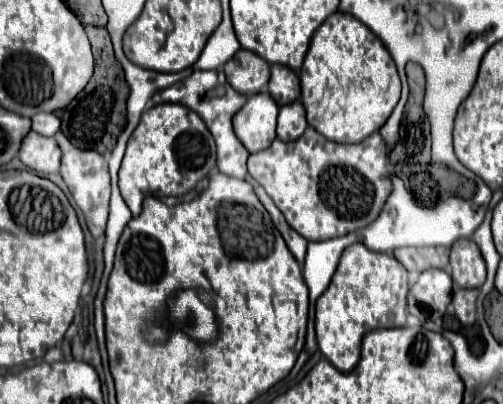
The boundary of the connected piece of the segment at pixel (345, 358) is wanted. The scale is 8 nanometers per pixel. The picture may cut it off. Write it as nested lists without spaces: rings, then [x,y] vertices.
[[[362,243],[350,245],[338,263],[330,287],[316,301],[316,337],[324,357],[348,373],[358,365],[362,337],[372,329],[406,325],[408,271],[386,253],[376,253]]]

